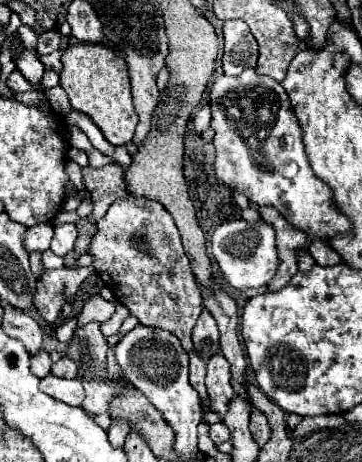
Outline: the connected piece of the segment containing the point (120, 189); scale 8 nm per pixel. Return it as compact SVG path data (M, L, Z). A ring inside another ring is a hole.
M110 163L106 167L94 169L94 167L84 167L84 183L86 189L92 195L94 205L98 207L96 213L92 213L88 219L96 223L96 217L102 217L106 209L110 207L112 201L120 199L126 195L126 183L124 183L124 169Z

